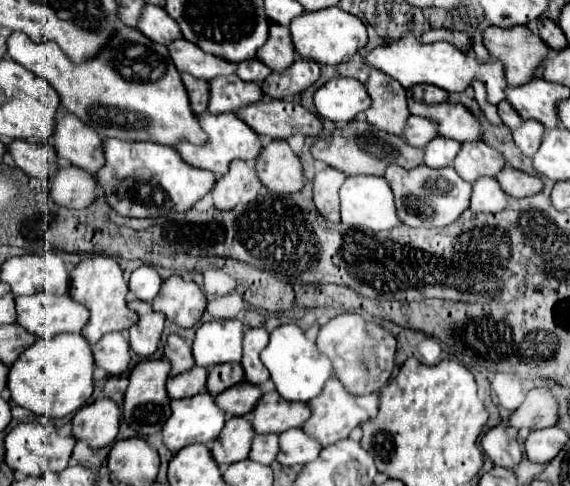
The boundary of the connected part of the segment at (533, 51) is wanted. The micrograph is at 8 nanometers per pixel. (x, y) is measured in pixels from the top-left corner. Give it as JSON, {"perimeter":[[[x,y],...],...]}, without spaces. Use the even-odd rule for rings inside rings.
{"perimeter":[[[487,27],[483,31],[483,45],[489,55],[503,63],[509,85],[527,83],[535,69],[545,59],[549,47],[529,27]]]}

